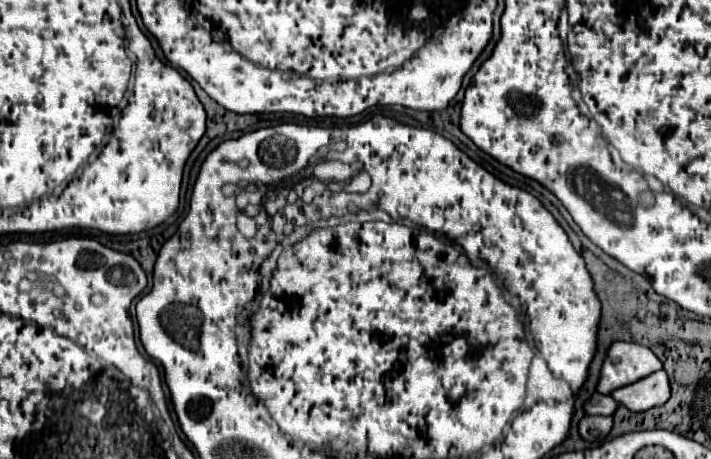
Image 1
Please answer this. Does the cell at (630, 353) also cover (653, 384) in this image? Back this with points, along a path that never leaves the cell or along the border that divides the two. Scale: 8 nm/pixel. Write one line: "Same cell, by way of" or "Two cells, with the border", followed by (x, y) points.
Two cells, with the border (610, 394), (614, 389), (635, 383), (663, 369)

